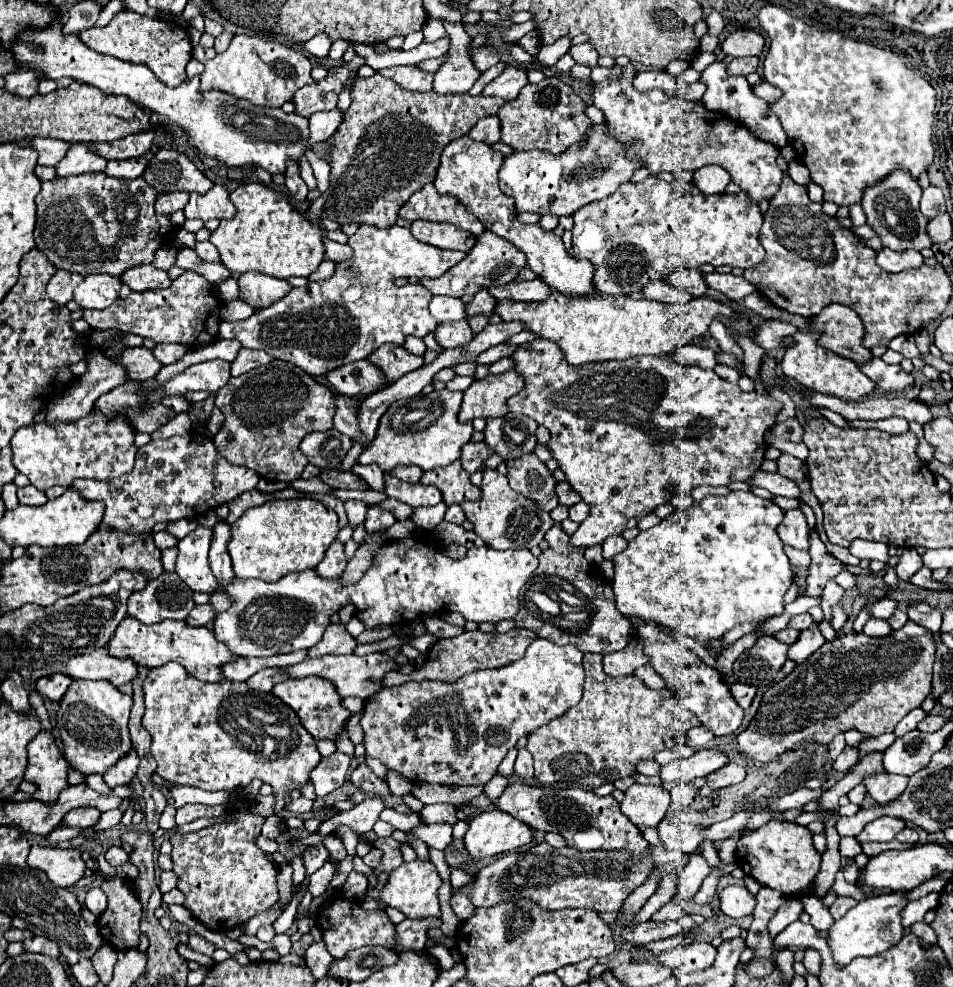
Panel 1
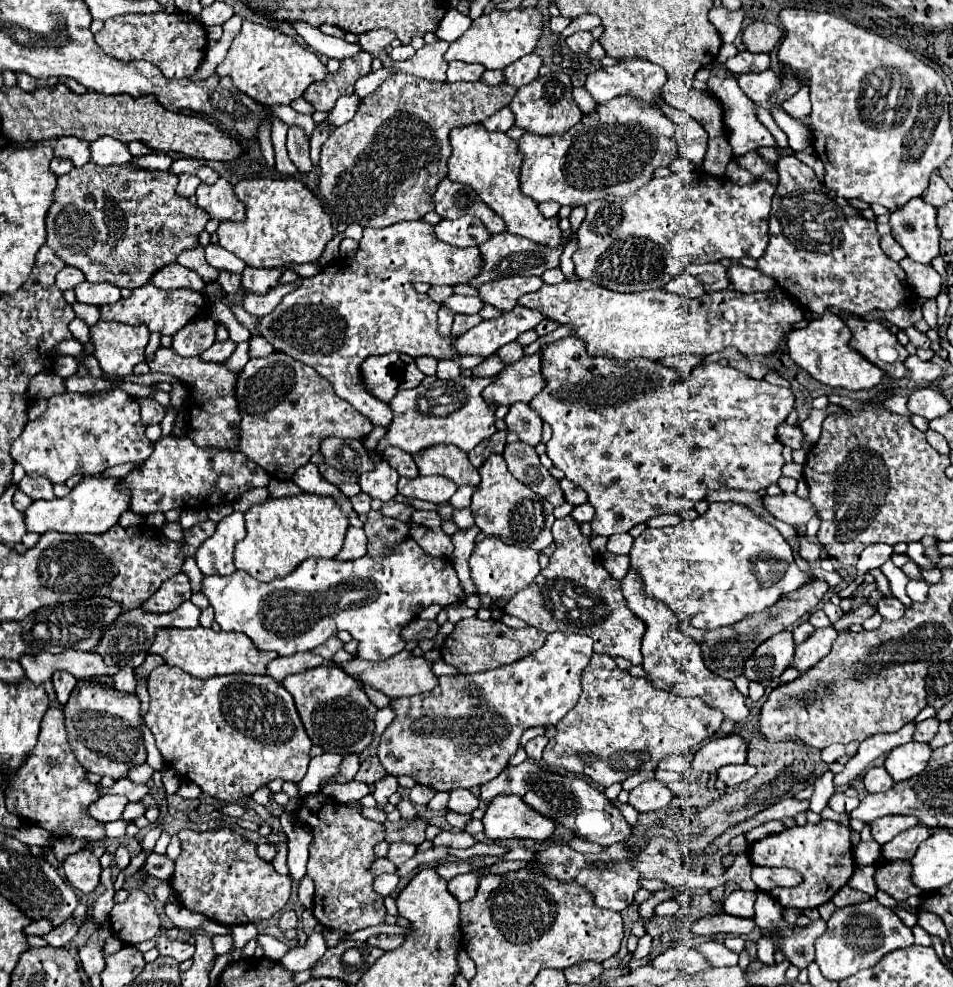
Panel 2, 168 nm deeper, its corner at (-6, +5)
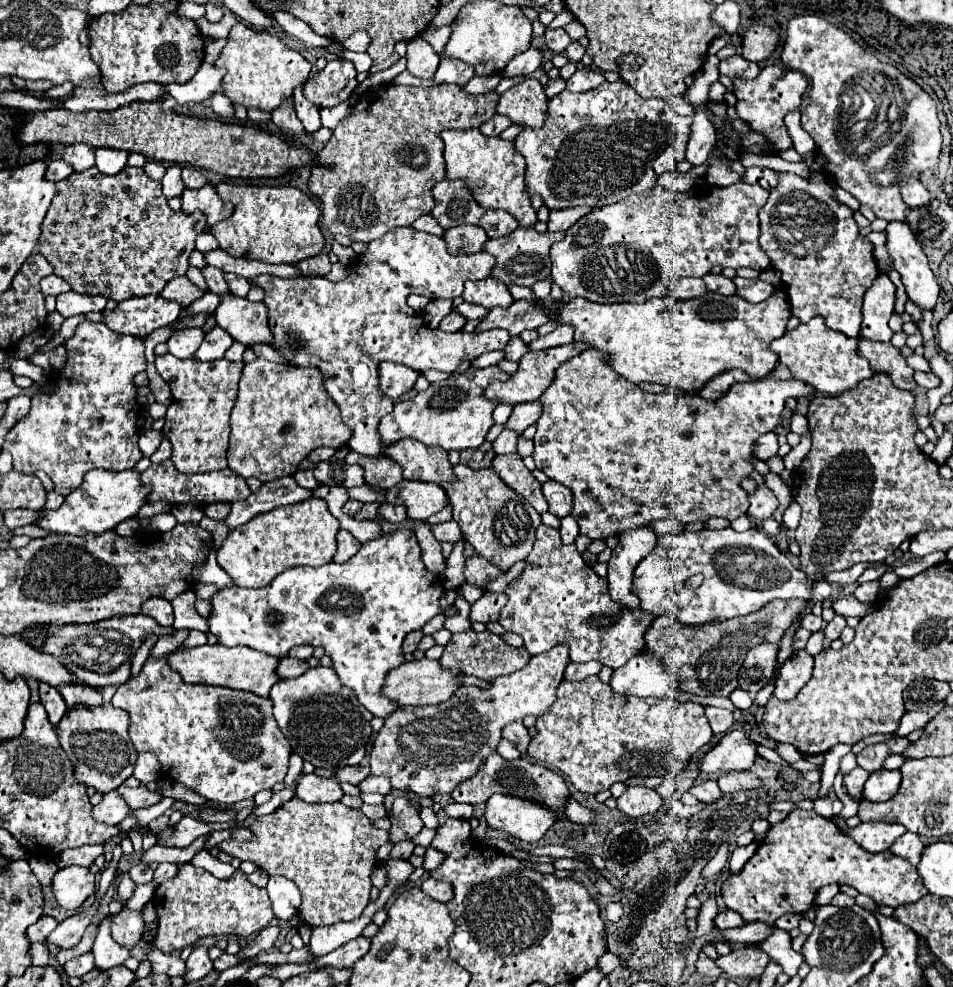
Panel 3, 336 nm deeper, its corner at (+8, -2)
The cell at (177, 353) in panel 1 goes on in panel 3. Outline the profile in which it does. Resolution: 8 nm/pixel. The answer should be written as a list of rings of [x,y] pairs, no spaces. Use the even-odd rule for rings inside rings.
[[[183,328],[171,334],[171,338],[167,340],[169,344],[169,354],[177,356],[177,358],[189,358],[197,352],[197,348],[201,346],[205,338],[205,332],[201,328]]]

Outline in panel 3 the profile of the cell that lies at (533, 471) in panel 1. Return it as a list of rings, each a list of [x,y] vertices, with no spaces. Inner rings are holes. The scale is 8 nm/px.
[[[519,454],[495,456],[493,458],[493,468],[499,474],[499,478],[509,488],[513,488],[519,496],[523,496],[527,502],[531,502],[531,506],[539,514],[545,514],[547,512],[547,502],[545,502],[545,496],[541,492],[541,484],[525,468],[525,464],[523,464],[523,460],[521,460]]]

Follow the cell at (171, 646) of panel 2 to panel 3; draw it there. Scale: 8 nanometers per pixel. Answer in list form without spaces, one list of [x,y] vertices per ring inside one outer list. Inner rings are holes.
[[[205,644],[195,650],[175,650],[169,654],[169,664],[173,670],[177,670],[183,676],[183,682],[187,684],[211,684],[211,686],[225,686],[233,690],[245,690],[261,698],[269,698],[269,690],[275,682],[281,678],[275,674],[279,658],[273,658],[271,654],[237,646],[237,648],[227,648],[221,644]]]

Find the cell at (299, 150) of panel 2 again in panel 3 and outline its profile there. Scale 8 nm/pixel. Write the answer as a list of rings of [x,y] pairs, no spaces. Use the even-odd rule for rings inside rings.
[[[287,98],[285,102],[281,102],[281,106],[277,106],[277,110],[271,112],[273,124],[277,128],[281,128],[283,134],[299,134],[303,130],[303,124],[295,116],[295,108],[293,106],[295,106],[293,98]]]

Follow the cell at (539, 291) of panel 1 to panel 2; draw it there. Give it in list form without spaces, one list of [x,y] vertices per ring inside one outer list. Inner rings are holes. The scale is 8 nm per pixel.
[[[505,277],[481,285],[479,297],[501,311],[511,311],[521,295],[537,291],[541,285],[543,285],[541,277]]]

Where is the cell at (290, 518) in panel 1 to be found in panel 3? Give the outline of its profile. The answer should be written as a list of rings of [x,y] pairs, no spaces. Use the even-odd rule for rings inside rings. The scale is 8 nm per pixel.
[[[311,496],[293,506],[273,508],[271,512],[251,518],[245,526],[231,530],[217,552],[217,562],[237,586],[261,588],[287,568],[329,564],[337,550],[337,532],[339,522],[327,510],[327,502]]]

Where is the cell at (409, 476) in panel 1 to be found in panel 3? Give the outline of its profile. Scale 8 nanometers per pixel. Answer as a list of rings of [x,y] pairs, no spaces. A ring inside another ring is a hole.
[[[351,450],[347,454],[345,462],[347,464],[359,464],[365,470],[365,484],[379,486],[383,490],[389,490],[403,480],[401,466],[397,462],[393,462],[391,458],[387,458],[385,454],[381,454],[377,458],[367,458],[367,456],[361,456],[361,454]]]

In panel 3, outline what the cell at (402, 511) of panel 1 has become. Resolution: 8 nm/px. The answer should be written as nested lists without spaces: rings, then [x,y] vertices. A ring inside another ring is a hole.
[[[449,520],[449,522],[441,522],[437,526],[433,526],[433,534],[439,542],[461,542],[463,540],[463,534],[461,534],[461,528],[457,526],[455,520]]]

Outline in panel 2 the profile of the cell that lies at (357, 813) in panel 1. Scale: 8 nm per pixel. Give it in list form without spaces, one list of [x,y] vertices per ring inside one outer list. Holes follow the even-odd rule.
[[[387,775],[385,779],[381,779],[381,781],[377,781],[375,783],[375,791],[373,791],[373,797],[375,797],[375,801],[377,801],[377,809],[379,811],[383,811],[383,807],[389,803],[389,797],[397,791],[397,777],[393,777],[393,775]]]

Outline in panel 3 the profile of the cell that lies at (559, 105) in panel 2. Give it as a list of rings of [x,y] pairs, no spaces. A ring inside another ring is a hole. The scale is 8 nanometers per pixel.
[[[525,78],[523,82],[511,86],[499,96],[497,114],[505,114],[513,124],[519,126],[543,126],[547,112],[547,96],[543,84],[535,78]]]

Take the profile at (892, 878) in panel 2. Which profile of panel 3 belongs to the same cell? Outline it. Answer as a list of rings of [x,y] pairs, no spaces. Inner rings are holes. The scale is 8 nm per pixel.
[[[793,810],[783,822],[775,824],[765,840],[759,844],[759,850],[755,852],[753,858],[745,862],[739,874],[731,874],[723,886],[721,886],[721,896],[725,900],[725,906],[737,914],[745,922],[769,922],[775,924],[775,920],[787,912],[803,914],[813,906],[815,894],[821,886],[827,884],[847,884],[853,886],[859,894],[871,896],[879,906],[903,906],[903,904],[913,904],[927,894],[925,884],[921,882],[921,876],[917,874],[917,868],[911,866],[909,862],[901,860],[901,856],[895,856],[891,852],[879,852],[871,854],[867,850],[861,850],[847,834],[843,834],[837,824],[829,818],[823,818],[815,814],[813,810]]]

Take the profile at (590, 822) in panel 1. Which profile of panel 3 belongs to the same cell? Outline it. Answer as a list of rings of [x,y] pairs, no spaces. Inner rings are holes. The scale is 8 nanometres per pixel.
[[[493,752],[485,760],[485,766],[481,766],[481,770],[473,778],[469,778],[469,782],[461,782],[461,786],[457,786],[457,790],[453,790],[451,798],[455,802],[481,804],[481,802],[487,802],[489,796],[495,794],[495,792],[513,794],[513,796],[519,796],[519,798],[541,802],[541,804],[553,808],[559,816],[563,816],[565,800],[569,796],[569,788],[567,788],[567,784],[563,782],[563,778],[557,772],[553,772],[553,770],[541,766],[541,764],[533,764],[533,762],[525,760],[525,758],[505,760],[497,752]]]

